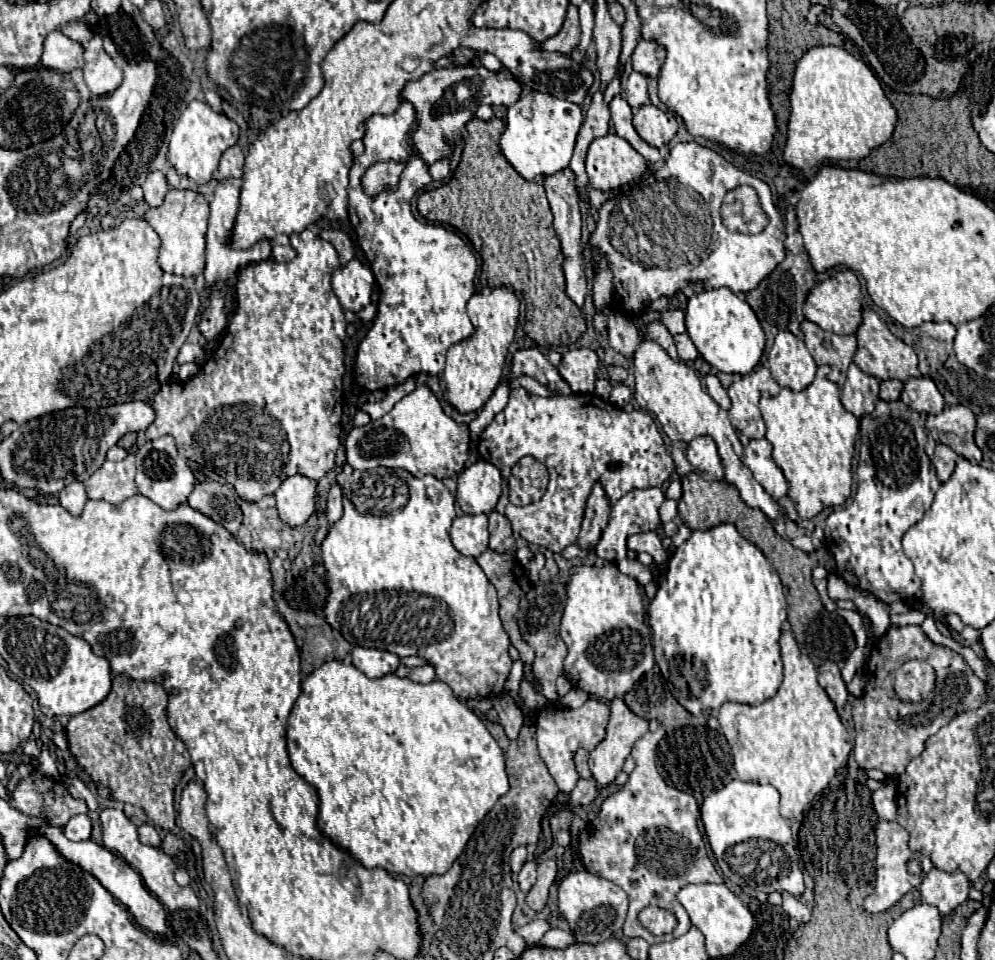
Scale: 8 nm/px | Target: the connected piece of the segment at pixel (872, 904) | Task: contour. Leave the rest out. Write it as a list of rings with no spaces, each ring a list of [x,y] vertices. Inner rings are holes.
[[[879,822],[875,828],[875,836],[877,836],[877,880],[875,880],[875,890],[873,894],[869,894],[865,898],[865,910],[875,914],[875,912],[883,912],[887,908],[891,908],[893,904],[897,904],[901,900],[903,894],[907,894],[911,888],[917,888],[923,880],[923,876],[933,868],[931,860],[927,856],[923,856],[921,852],[913,852],[909,850],[907,842],[909,842],[909,834],[905,832],[905,828],[901,828],[901,824],[897,822]]]

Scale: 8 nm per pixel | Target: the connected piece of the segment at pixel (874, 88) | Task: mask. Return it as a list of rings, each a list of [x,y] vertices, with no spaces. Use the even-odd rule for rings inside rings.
[[[815,46],[803,54],[795,66],[793,88],[789,94],[791,116],[787,128],[787,142],[783,160],[795,168],[811,168],[825,160],[851,160],[865,158],[871,150],[887,142],[897,124],[897,112],[883,94],[883,88],[871,68],[837,46]]]

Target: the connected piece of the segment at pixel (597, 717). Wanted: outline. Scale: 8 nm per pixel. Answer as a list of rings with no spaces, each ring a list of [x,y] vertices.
[[[589,698],[581,708],[559,708],[559,712],[547,708],[537,718],[537,744],[543,762],[549,768],[549,774],[559,784],[559,790],[569,794],[579,780],[579,774],[573,764],[577,748],[593,750],[605,738],[605,724],[609,720],[609,704],[597,698]]]

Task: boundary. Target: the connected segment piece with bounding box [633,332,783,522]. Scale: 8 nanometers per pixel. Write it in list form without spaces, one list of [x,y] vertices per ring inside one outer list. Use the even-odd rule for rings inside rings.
[[[643,332],[639,348],[635,352],[633,364],[635,364],[635,400],[643,410],[651,410],[655,418],[659,420],[663,432],[671,440],[693,440],[697,436],[709,436],[715,440],[721,464],[725,468],[725,480],[729,480],[733,486],[739,488],[741,498],[751,506],[765,512],[765,516],[771,522],[783,522],[783,512],[779,504],[763,490],[763,486],[753,478],[749,468],[741,462],[743,458],[743,444],[737,436],[737,430],[731,426],[727,412],[701,388],[699,376],[693,368],[685,366],[683,362],[675,362],[667,356],[663,348],[659,348],[655,342],[647,340]]]

